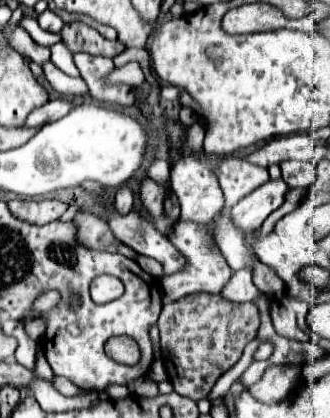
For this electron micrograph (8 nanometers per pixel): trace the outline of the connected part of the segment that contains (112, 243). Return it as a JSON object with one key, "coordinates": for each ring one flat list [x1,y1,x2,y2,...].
{"coordinates":[[79,213,75,219,73,219,79,227,79,237,81,241,85,241,91,249,97,249,97,251,107,251,107,253,121,253,129,259,137,259,137,253,123,245,121,241,117,241,113,237,113,233,109,233,109,227,105,225,105,221,93,213]]}

